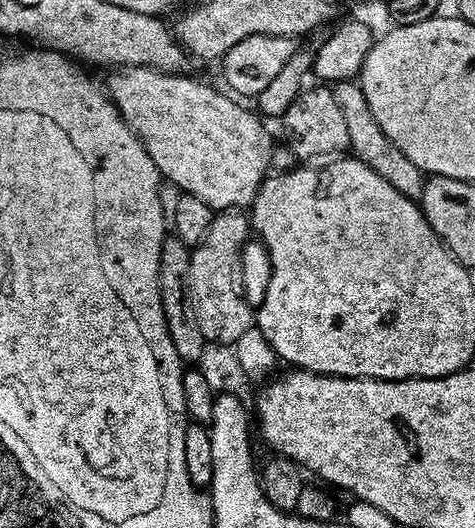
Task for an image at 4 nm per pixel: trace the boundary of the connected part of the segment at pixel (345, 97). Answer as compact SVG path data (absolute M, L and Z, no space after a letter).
M337 83L332 86L332 91L335 103L339 103L339 111L343 111L343 119L347 119L347 135L352 156L358 161L367 163L367 167L371 167L375 175L387 179L387 183L391 183L395 191L414 199L420 198L426 178L421 169L415 167L415 163L411 163L411 159L407 159L407 155L403 155L403 151L399 151L399 147L395 147L391 139L387 139L387 135L383 135L383 127L375 123L375 115L371 115L371 107L367 107L367 99L360 84Z

